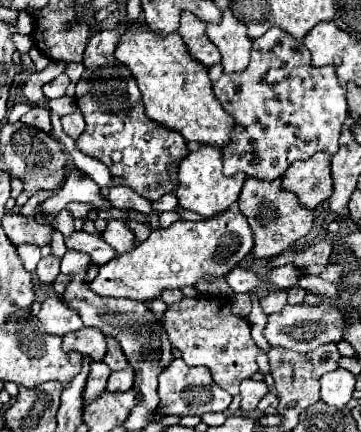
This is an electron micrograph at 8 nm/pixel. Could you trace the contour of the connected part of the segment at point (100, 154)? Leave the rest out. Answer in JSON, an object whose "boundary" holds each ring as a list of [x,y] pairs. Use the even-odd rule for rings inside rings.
{"boundary":[[[101,30],[89,40],[85,48],[85,72],[75,86],[75,102],[83,112],[87,126],[85,132],[77,138],[77,148],[87,156],[101,160],[113,176],[123,176],[127,186],[137,194],[145,196],[147,200],[157,200],[177,186],[177,178],[171,178],[155,188],[159,174],[169,168],[171,172],[177,172],[177,162],[181,162],[181,158],[187,154],[187,144],[179,132],[147,118],[131,72],[113,58],[115,42],[119,42],[117,30]]]}

